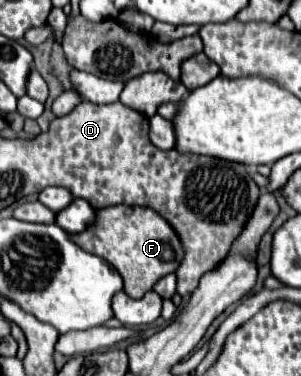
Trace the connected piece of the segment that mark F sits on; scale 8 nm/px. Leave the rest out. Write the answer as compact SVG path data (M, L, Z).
M109 206L95 210L95 226L71 234L71 240L85 252L105 258L123 278L123 292L131 298L141 298L153 288L153 284L177 270L183 260L183 248L175 230L151 208L139 206Z

